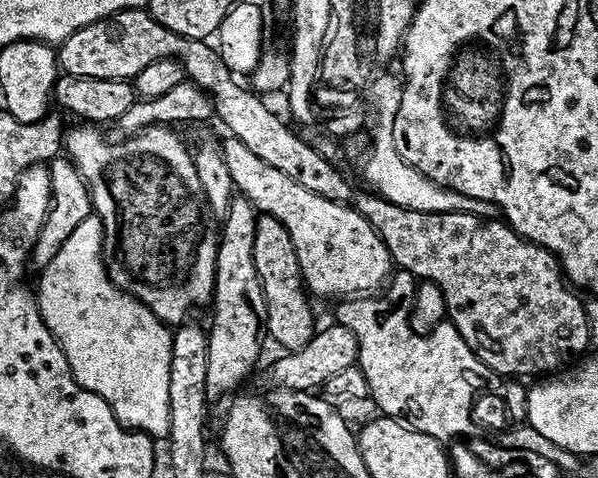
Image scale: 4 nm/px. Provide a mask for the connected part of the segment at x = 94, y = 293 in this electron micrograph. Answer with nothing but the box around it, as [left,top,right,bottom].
[35,214,173,437]

